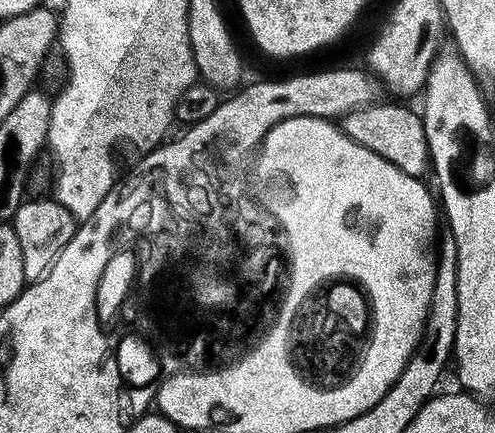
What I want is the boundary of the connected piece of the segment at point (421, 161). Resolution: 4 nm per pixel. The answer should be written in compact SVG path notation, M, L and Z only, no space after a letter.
M390 101L392 102L386 102L383 106L371 104L351 110L344 118L346 134L352 140L356 140L356 144L396 164L400 172L408 172L408 176L413 178L422 178L425 170L427 172L431 165L429 146L425 140L425 128L422 127L422 115L417 109L409 110L406 106L397 106L397 101Z

